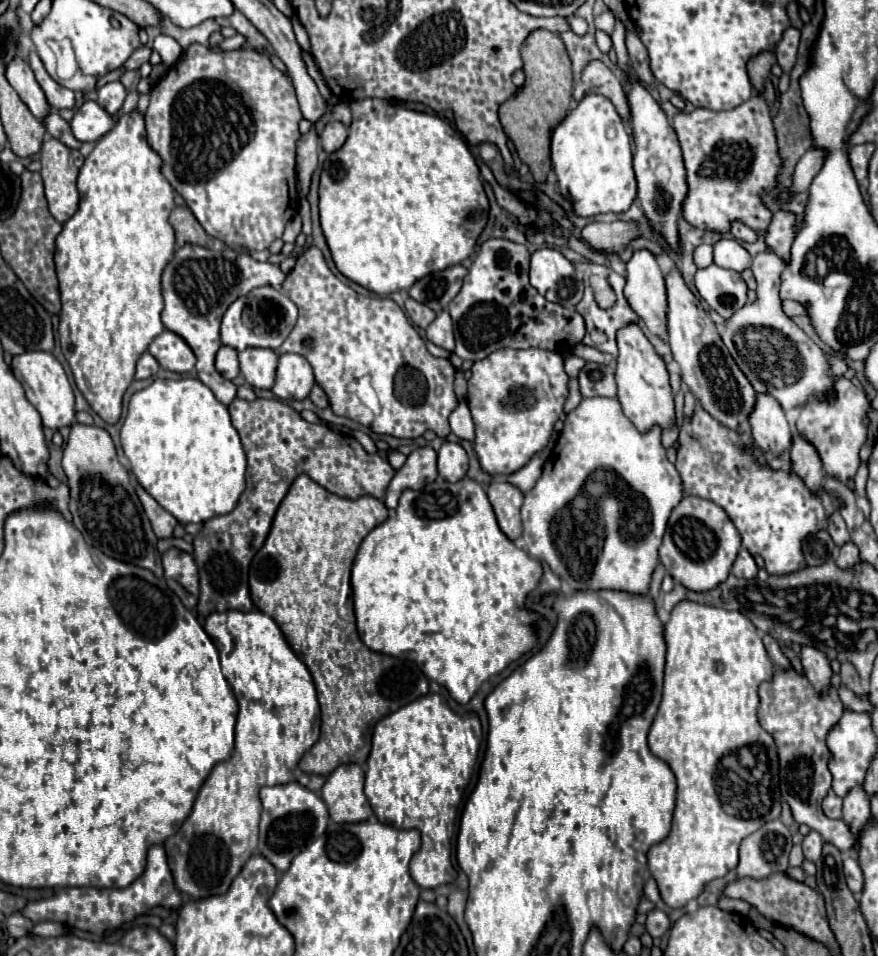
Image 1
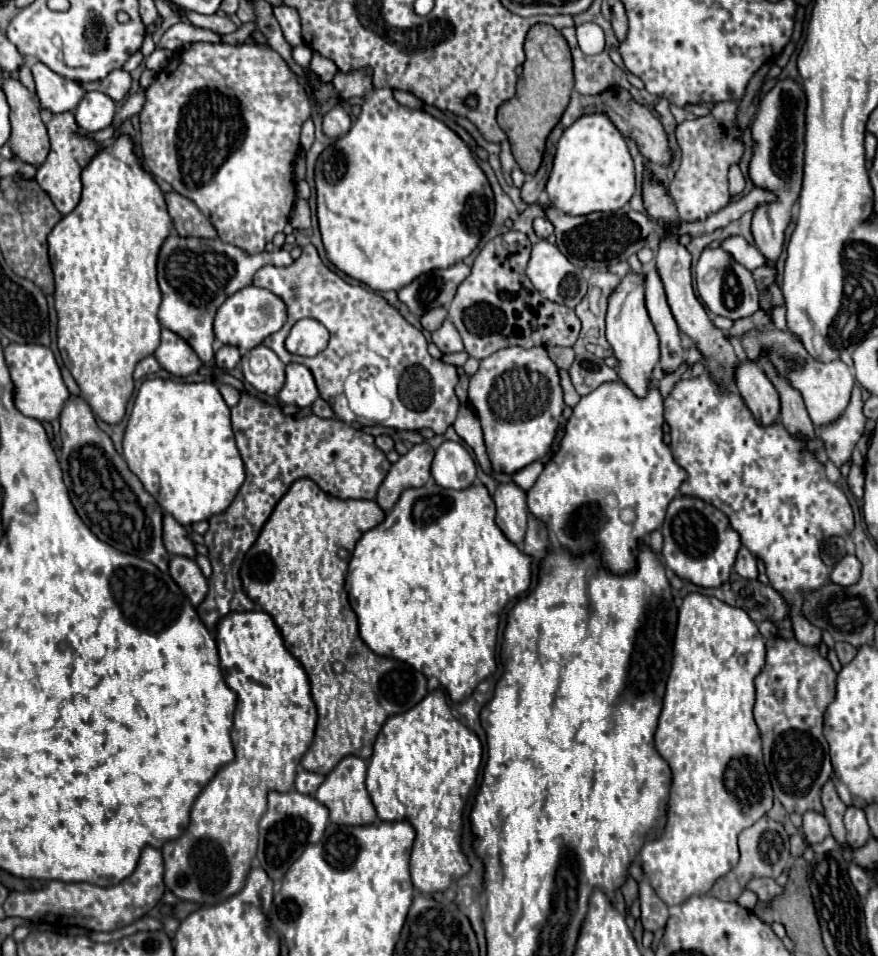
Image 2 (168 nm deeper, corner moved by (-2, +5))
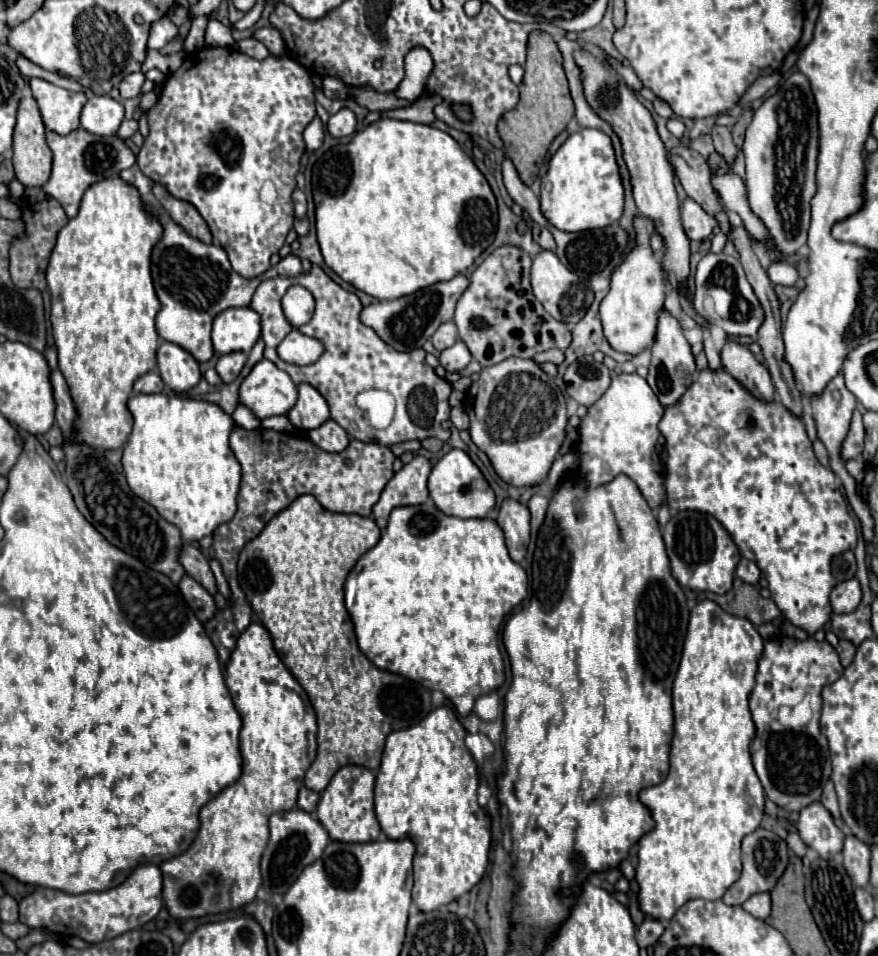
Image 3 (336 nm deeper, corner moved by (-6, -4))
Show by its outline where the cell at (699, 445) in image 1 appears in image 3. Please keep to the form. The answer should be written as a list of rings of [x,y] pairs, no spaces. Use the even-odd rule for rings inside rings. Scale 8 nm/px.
[[[706,368],[690,384],[686,394],[674,406],[666,408],[658,428],[666,438],[668,452],[666,492],[668,500],[672,502],[668,506],[678,510],[706,510],[712,514],[728,530],[740,548],[740,554],[758,564],[768,580],[772,600],[776,596],[776,606],[780,612],[794,626],[814,636],[832,614],[828,596],[836,580],[832,576],[830,560],[834,554],[854,550],[858,532],[854,520],[848,514],[848,504],[836,486],[834,472],[830,468],[824,468],[812,452],[812,442],[806,434],[804,422],[792,416],[778,400],[772,404],[756,400],[726,370],[712,372]],[[706,426],[714,426],[722,432],[714,446],[708,446],[696,438],[696,434]],[[742,434],[744,454],[740,452]]]

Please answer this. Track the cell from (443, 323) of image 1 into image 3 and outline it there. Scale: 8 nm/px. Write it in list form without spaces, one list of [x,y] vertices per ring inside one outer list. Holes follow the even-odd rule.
[[[458,340],[454,346],[446,348],[440,352],[440,364],[452,372],[452,370],[462,370],[468,366],[468,362],[472,360],[470,356],[470,350],[466,348],[466,344],[462,340]]]

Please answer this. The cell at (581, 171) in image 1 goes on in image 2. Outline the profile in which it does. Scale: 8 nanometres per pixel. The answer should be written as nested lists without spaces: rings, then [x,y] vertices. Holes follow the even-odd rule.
[[[586,115],[570,125],[556,147],[554,165],[546,183],[550,203],[566,215],[618,211],[634,195],[634,163],[622,133],[606,115]]]

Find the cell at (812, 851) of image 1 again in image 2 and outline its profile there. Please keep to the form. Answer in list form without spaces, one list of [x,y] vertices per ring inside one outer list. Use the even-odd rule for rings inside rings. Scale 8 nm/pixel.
[[[806,811],[802,815],[802,829],[806,833],[806,839],[810,843],[820,843],[824,841],[828,835],[830,835],[830,827],[828,827],[828,821],[822,813],[818,811]]]

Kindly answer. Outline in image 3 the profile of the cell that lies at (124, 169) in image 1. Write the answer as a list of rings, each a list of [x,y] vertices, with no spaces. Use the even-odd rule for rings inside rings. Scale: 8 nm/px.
[[[114,176],[104,178],[86,190],[80,212],[58,232],[50,256],[46,280],[52,294],[50,320],[58,350],[58,366],[78,408],[76,438],[94,448],[124,446],[134,424],[128,410],[132,386],[138,376],[156,368],[156,314],[160,302],[150,278],[150,254],[158,244],[158,238],[162,238],[162,224],[150,214],[140,192],[120,176]]]

